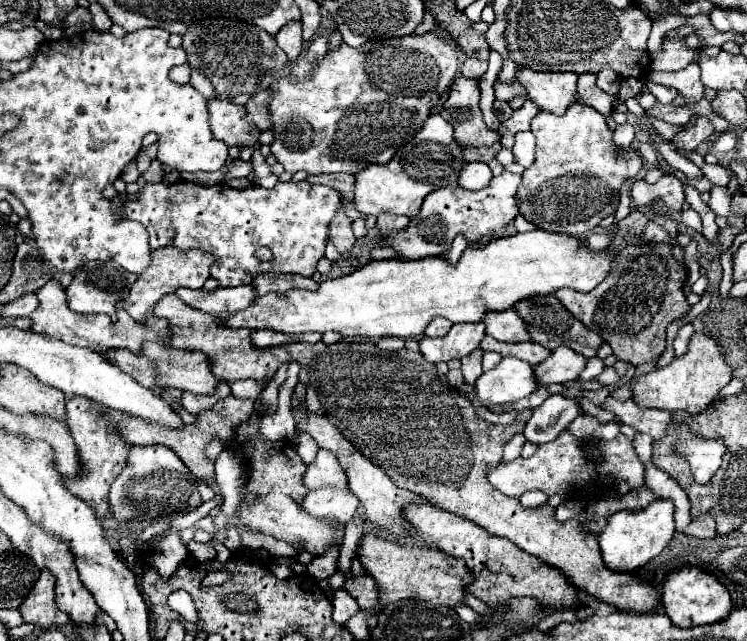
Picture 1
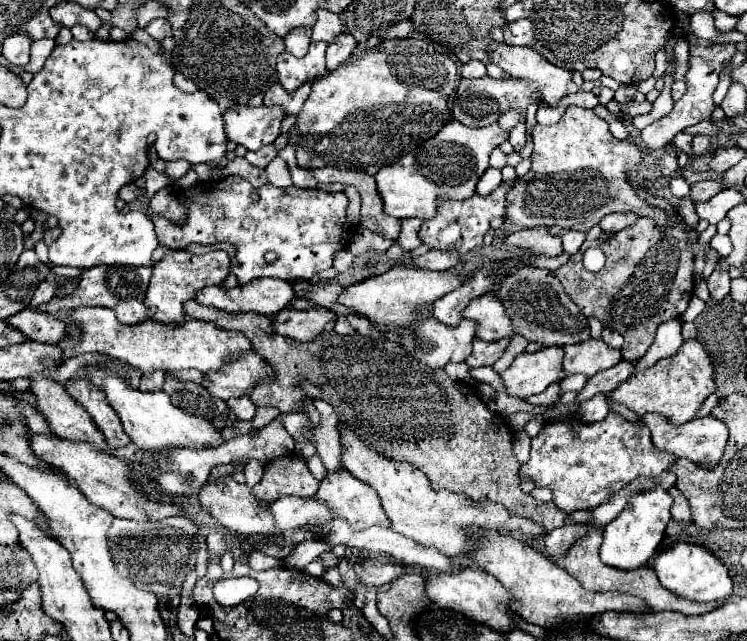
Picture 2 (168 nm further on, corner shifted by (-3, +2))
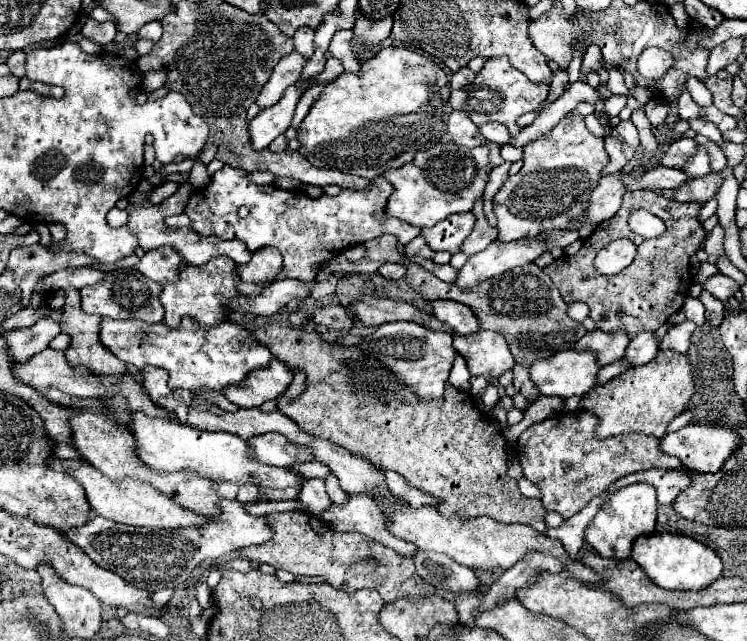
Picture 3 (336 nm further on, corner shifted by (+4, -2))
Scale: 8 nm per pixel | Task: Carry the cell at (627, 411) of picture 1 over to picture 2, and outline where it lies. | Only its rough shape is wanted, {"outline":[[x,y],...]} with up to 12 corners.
{"outline":[[646,413],[658,449],[714,469],[728,429],[714,417],[670,425]]}

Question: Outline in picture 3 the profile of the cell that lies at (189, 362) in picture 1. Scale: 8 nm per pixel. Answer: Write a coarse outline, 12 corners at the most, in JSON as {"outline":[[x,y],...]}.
{"outline":[[273,357],[223,395],[243,409],[283,395],[291,369]]}

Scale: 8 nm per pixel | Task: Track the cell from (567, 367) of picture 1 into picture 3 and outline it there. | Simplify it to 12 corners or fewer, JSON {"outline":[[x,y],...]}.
{"outline":[[623,329],[615,333],[589,331],[577,351],[599,353],[607,365],[625,355],[631,339]]}

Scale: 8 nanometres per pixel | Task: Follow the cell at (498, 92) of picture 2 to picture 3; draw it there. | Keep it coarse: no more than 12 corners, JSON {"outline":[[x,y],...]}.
{"outline":[[507,57],[487,59],[475,83],[451,91],[451,107],[475,125],[517,117],[547,99]]}

